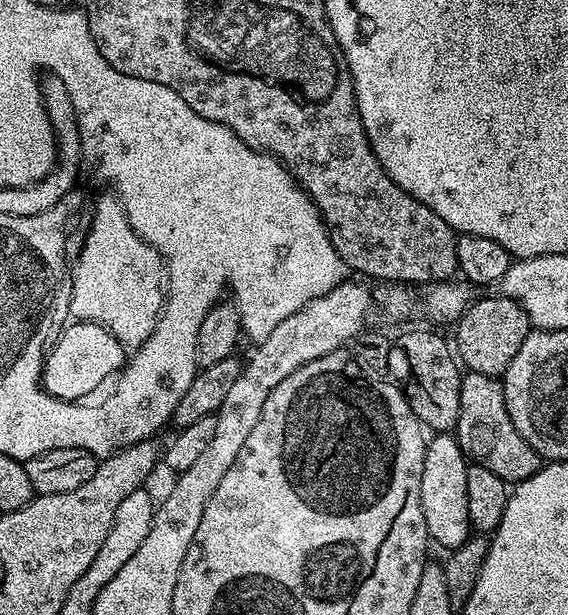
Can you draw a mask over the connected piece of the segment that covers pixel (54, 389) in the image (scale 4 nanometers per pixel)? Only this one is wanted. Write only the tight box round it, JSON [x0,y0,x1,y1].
[41,321,125,401]

